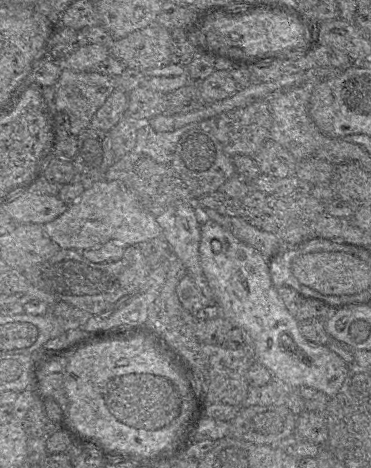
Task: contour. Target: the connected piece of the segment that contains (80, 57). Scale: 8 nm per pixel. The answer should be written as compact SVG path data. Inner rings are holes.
M86 43L63 60L55 60L62 69L70 69L75 72L97 71L99 65L110 54L108 47L100 44Z

